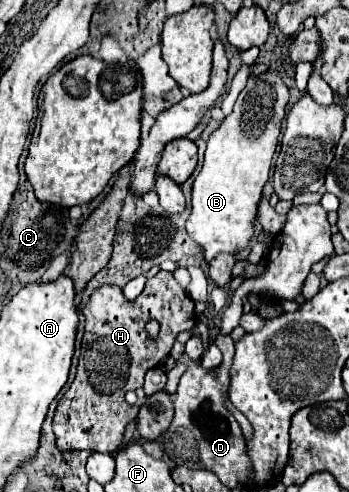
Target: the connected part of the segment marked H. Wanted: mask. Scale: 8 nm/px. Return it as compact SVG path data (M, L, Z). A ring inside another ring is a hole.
M159 272L157 276L149 278L145 284L145 290L135 300L127 300L119 286L101 286L91 294L85 306L85 336L81 340L81 356L79 356L77 374L71 388L63 396L69 402L69 406L57 406L55 418L53 418L53 434L57 438L57 448L61 452L91 450L91 452L113 454L121 446L125 426L131 420L135 420L139 412L135 406L129 406L125 402L125 394L129 390L141 388L147 370L155 368L171 352L175 336L195 326L197 320L195 320L193 308L195 308L193 300L179 286L173 272ZM149 318L155 318L161 324L159 340L147 340L145 324Z

